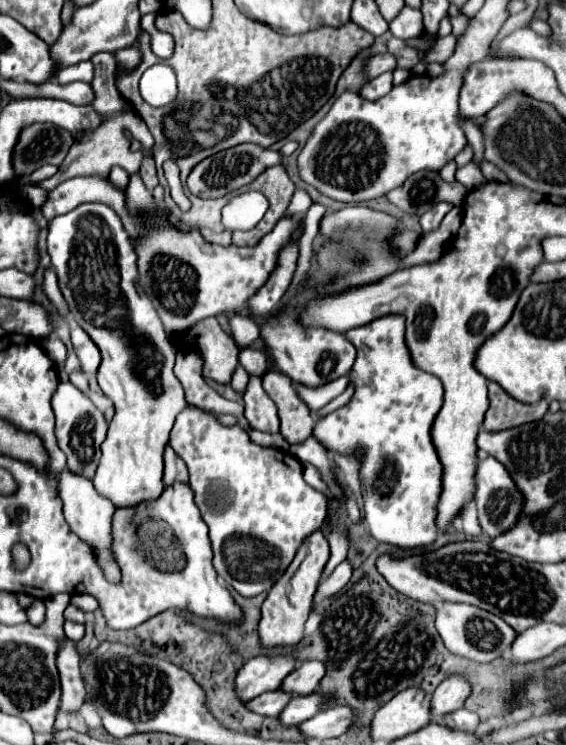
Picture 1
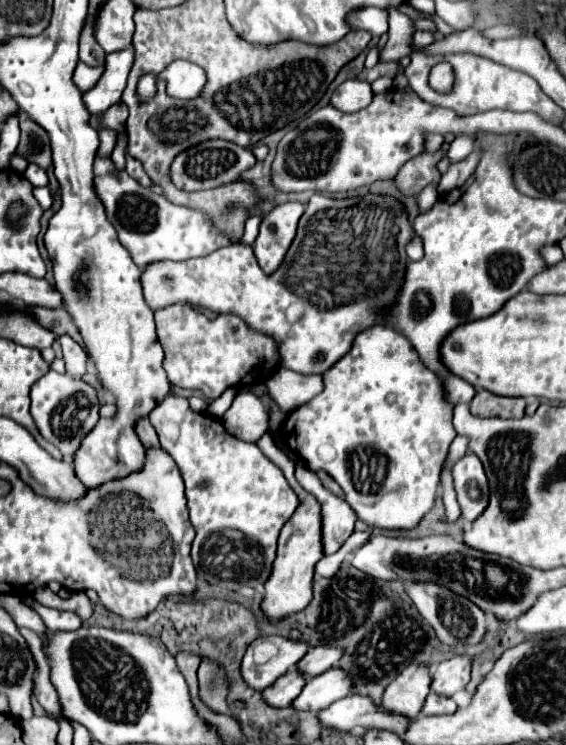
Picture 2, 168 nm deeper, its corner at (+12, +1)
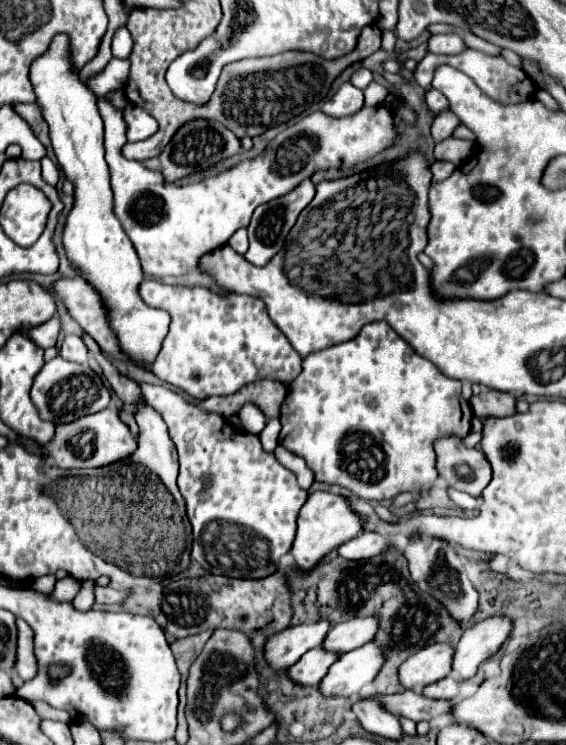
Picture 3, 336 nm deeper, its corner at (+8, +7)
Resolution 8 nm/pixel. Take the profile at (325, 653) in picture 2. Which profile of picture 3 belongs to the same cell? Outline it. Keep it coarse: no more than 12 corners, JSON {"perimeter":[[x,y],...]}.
{"perimeter":[[354,618],[330,628],[322,648],[350,652],[370,642],[376,618]]}

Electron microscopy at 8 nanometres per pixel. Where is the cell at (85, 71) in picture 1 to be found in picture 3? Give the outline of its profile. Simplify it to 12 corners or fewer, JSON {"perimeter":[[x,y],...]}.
{"perimeter":[[112,58],[86,86],[100,98],[124,88],[130,72],[128,60]]}

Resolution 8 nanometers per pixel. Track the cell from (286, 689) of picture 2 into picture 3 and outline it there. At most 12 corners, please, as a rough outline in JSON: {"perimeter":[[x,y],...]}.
{"perimeter":[[312,648],[286,672],[318,684],[338,654]]}

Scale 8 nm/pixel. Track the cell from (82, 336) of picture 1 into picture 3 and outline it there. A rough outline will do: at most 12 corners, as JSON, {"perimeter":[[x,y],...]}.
{"perimeter":[[66,336],[60,356],[88,364],[88,348],[80,336]]}

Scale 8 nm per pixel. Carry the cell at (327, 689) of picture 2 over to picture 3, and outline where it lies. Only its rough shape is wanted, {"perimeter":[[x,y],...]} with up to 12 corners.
{"perimeter":[[368,642],[320,680],[322,696],[358,696],[384,662]]}

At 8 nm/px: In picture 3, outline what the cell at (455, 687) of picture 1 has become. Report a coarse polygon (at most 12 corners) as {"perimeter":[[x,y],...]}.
{"perimeter":[[488,618],[466,628],[454,658],[458,680],[478,666],[508,638],[508,618]]}

